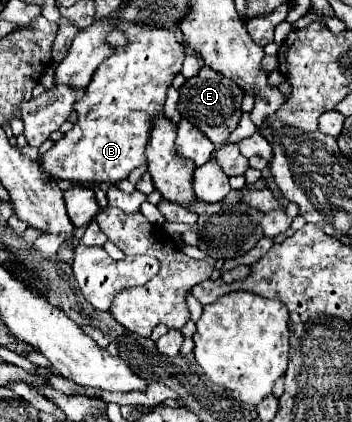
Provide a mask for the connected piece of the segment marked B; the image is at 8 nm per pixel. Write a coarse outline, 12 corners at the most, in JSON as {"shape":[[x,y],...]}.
{"shape":[[133,24],[43,154],[57,180],[117,184],[145,162],[185,60],[177,32]]}

